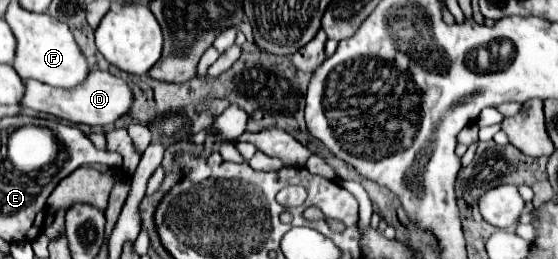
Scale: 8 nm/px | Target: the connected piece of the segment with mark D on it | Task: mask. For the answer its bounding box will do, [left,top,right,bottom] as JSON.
[21,71,133,125]

